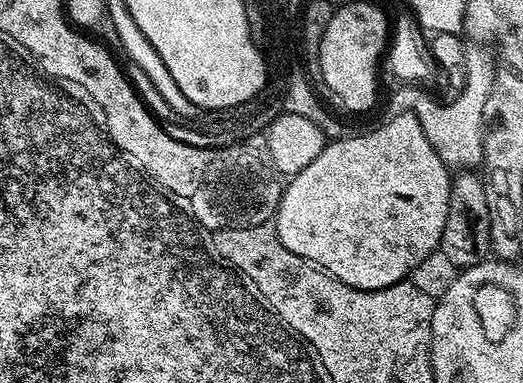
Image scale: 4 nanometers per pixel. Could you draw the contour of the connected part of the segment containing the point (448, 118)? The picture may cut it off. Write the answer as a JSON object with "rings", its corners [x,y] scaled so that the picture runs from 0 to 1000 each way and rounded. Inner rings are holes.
{"rings":[[[899,123],[889,149],[893,151],[893,214],[881,248],[860,258],[853,282],[813,282],[803,285],[801,292],[809,350],[816,350],[824,381],[834,386],[847,426],[866,444],[904,444],[922,426],[924,376],[916,363],[916,345],[912,355],[910,334],[920,324],[935,238],[943,232],[946,185],[946,146],[933,123]]]}

